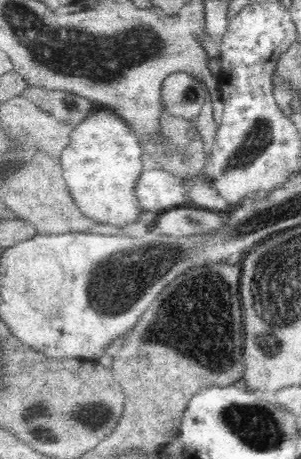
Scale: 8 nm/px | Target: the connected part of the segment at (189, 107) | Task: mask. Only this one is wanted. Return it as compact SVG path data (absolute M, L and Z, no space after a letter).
M186 72L170 74L161 85L162 110L177 118L196 118L206 97L202 81Z

